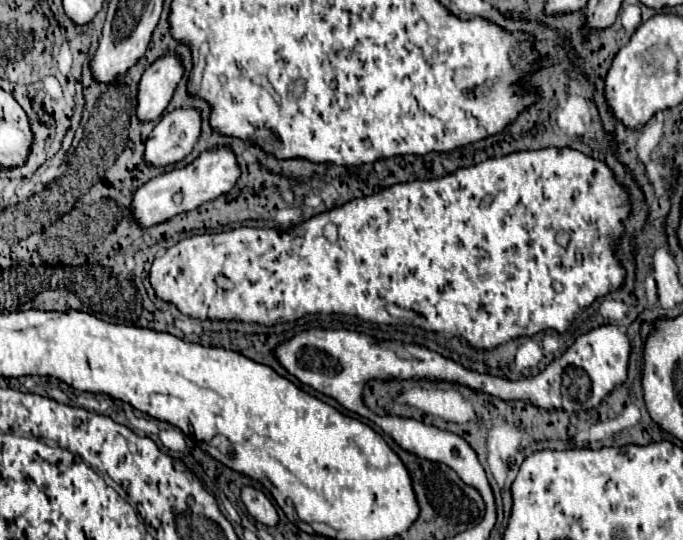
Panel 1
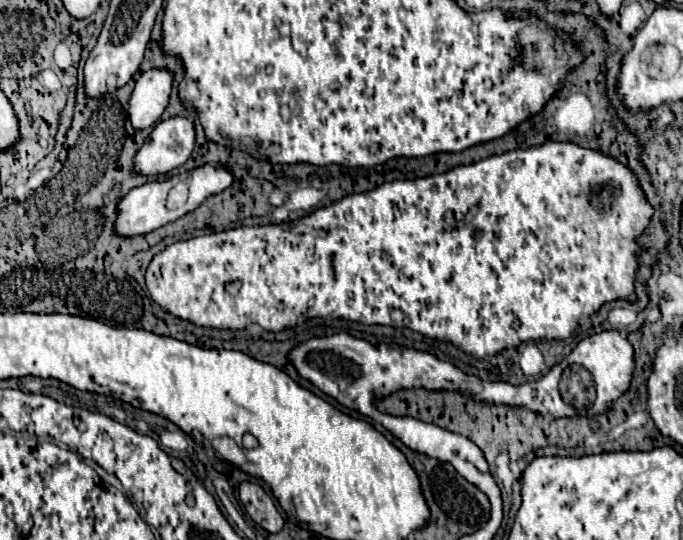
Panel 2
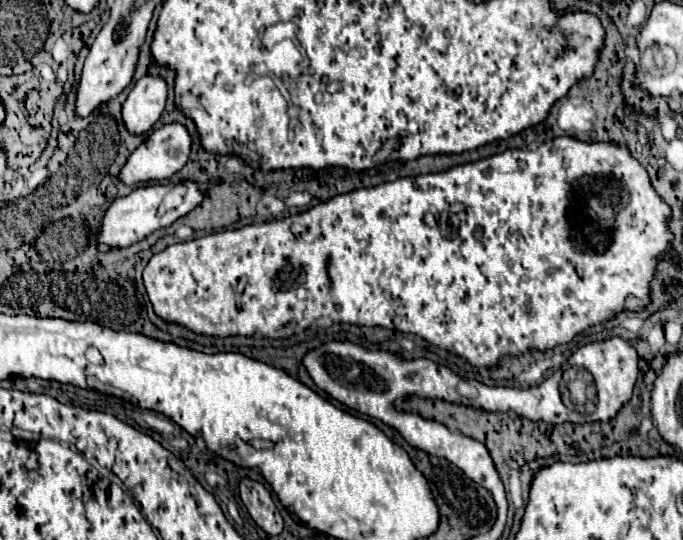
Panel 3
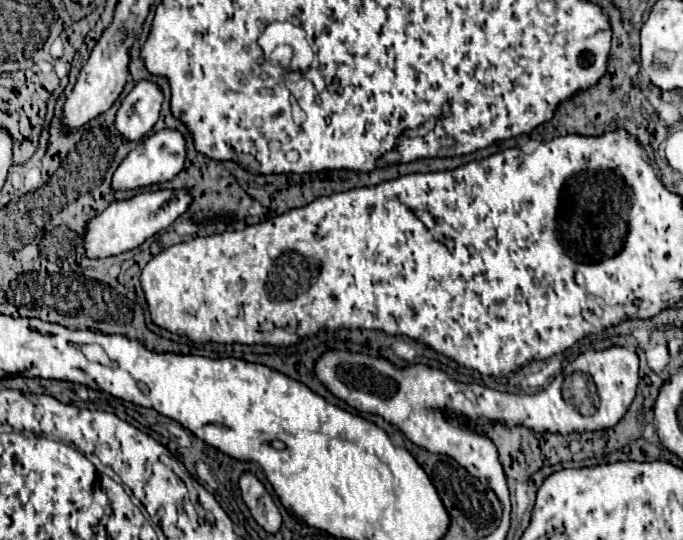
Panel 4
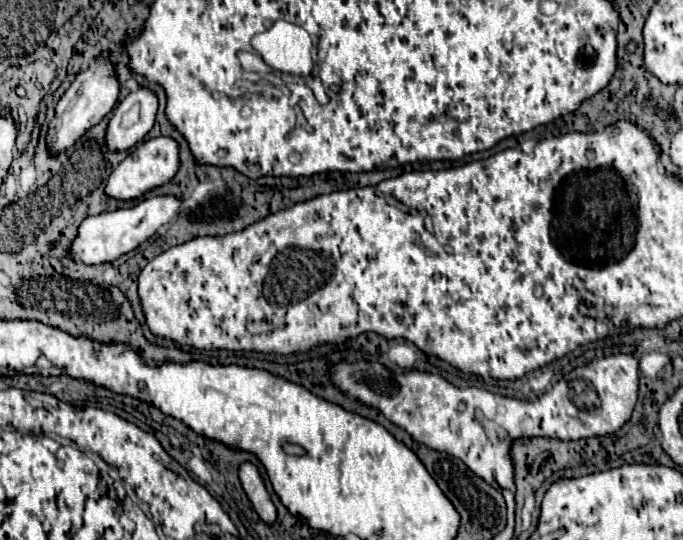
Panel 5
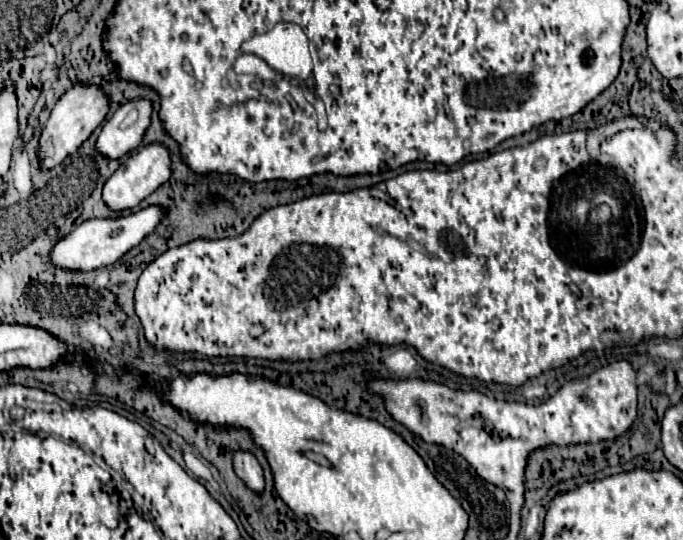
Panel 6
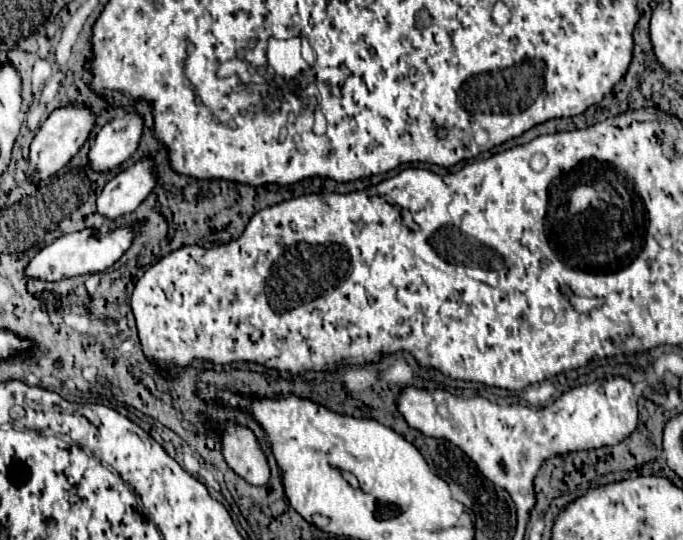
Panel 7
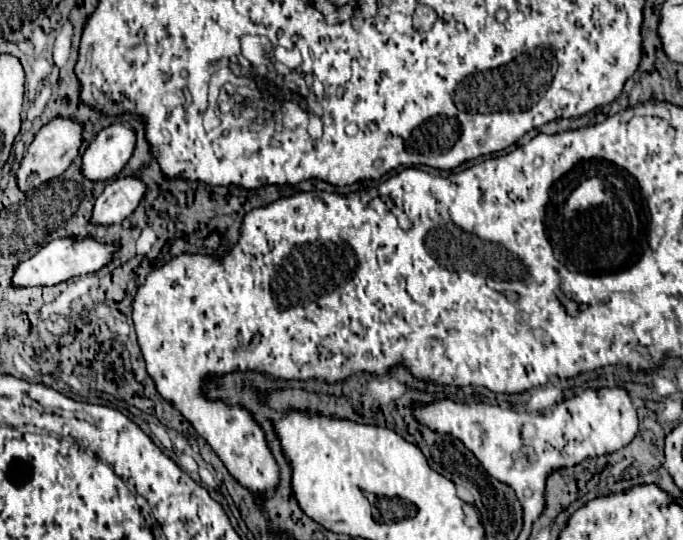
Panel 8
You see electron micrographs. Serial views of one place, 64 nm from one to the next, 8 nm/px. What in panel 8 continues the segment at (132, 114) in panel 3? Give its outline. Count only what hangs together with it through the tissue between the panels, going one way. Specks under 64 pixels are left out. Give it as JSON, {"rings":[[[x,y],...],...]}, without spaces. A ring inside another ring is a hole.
{"rings":[[[108,126],[96,134],[82,154],[82,174],[90,182],[104,182],[120,174],[134,152],[134,132],[128,126]]]}

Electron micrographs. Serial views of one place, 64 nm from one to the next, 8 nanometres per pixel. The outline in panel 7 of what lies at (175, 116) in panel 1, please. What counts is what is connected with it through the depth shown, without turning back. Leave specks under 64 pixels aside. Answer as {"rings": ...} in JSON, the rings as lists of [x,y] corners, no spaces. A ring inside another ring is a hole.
{"rings":[[[142,158],[134,162],[130,168],[118,172],[102,190],[96,200],[98,214],[116,220],[122,214],[134,212],[140,202],[154,188],[154,168],[150,168],[150,160]]]}

